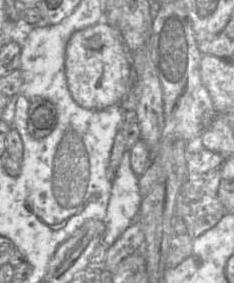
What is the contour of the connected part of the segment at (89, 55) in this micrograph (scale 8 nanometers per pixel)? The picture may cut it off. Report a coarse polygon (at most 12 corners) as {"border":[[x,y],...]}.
{"border":[[105,20],[67,42],[67,85],[83,108],[119,104],[131,56]]}

